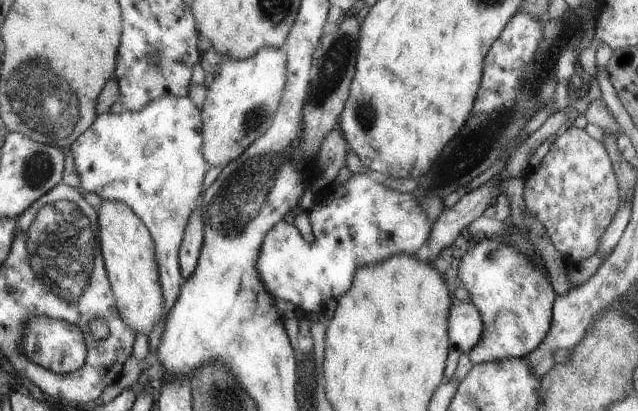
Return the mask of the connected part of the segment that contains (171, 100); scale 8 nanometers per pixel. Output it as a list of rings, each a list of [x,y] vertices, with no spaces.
[[[161,97],[149,101],[139,111],[102,113],[68,148],[77,175],[78,190],[95,193],[101,200],[121,201],[127,205],[154,238],[159,285],[162,285],[163,315],[147,335],[149,353],[139,363],[145,371],[156,359],[155,349],[163,333],[165,316],[178,300],[182,285],[178,249],[187,220],[202,195],[201,183],[208,170],[202,155],[202,116],[188,97]]]

